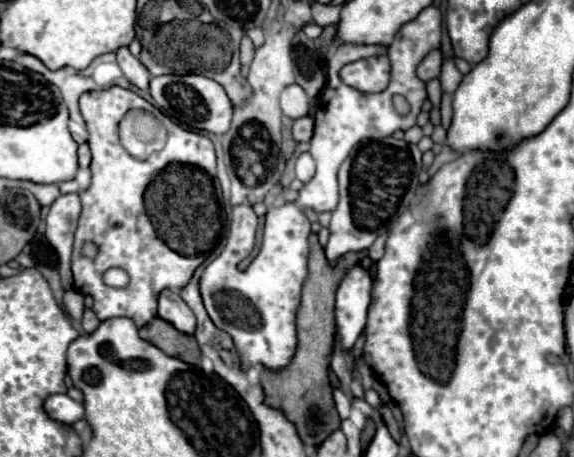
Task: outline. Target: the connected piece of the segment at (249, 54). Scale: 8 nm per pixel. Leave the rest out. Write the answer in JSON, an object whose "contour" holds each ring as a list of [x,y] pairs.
{"contour":[[[245,35],[245,37],[241,39],[241,73],[243,73],[243,75],[247,75],[247,71],[249,71],[249,65],[251,65],[251,61],[253,61],[253,53],[255,53],[255,45],[253,45],[251,39]]]}

